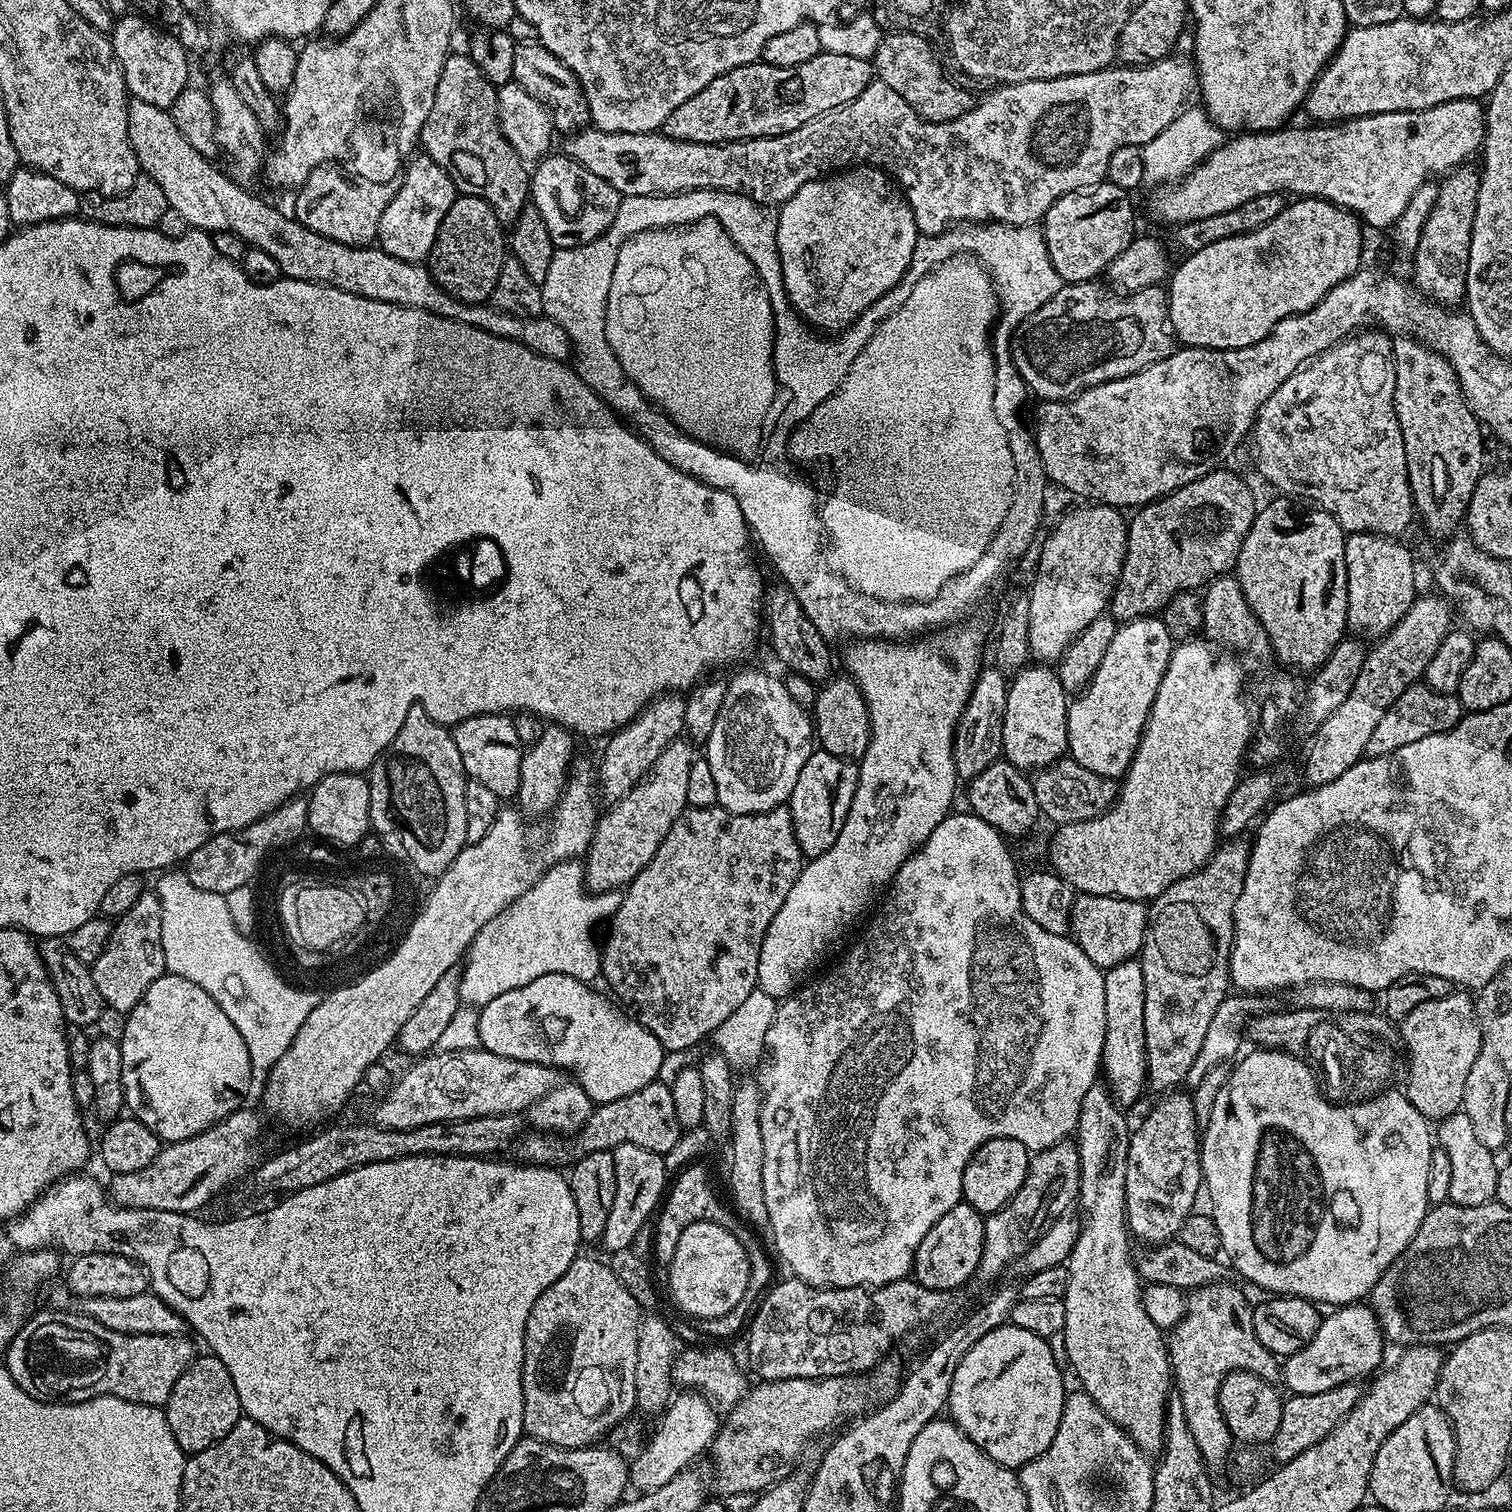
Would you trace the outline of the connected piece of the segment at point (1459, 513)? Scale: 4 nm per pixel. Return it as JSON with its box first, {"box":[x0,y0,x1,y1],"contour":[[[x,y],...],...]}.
{"box":[1392,335,1486,538],"contour":[[[1397,335],[1392,342],[1392,353],[1394,354],[1394,410],[1396,411],[1396,417],[1398,418],[1398,426],[1402,430],[1402,442],[1406,446],[1406,470],[1408,471],[1408,485],[1412,491],[1412,503],[1415,511],[1424,519],[1424,528],[1432,536],[1444,536],[1448,538],[1457,531],[1456,528],[1465,523],[1468,515],[1468,507],[1470,506],[1470,498],[1474,494],[1474,486],[1478,486],[1481,476],[1486,471],[1486,465],[1484,465],[1484,436],[1482,431],[1482,425],[1479,420],[1476,419],[1476,415],[1468,409],[1468,404],[1464,401],[1464,395],[1460,389],[1460,383],[1458,378],[1454,374],[1454,370],[1446,362],[1446,358],[1442,358],[1436,352],[1433,352],[1427,344],[1413,340],[1410,336]]]}

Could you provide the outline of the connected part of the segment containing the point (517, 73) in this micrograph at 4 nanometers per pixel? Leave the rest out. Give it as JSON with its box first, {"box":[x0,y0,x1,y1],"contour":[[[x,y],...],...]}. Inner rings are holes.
{"box":[513,43,589,134],"contour":[[[517,43],[514,50],[513,81],[520,84],[552,115],[552,127],[557,133],[571,134],[589,127],[588,103],[576,75],[546,47],[545,44]]]}

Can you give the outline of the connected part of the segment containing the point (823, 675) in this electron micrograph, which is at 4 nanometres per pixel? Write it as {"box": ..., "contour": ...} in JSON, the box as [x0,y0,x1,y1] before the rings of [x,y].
{"box":[762,582,834,684],"contour":[[[780,582],[776,584],[765,591],[762,601],[762,614],[766,619],[770,644],[777,658],[789,667],[791,673],[809,678],[815,684],[824,683],[825,680],[831,679],[834,672],[829,650],[831,647],[805,615],[800,602],[789,587]]]}

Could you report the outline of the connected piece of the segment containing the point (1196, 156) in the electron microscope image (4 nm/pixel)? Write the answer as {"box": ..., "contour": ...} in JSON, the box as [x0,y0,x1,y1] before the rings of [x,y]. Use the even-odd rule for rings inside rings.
{"box":[1142,107,1226,186],"contour":[[[1189,107],[1181,112],[1158,138],[1154,138],[1149,144],[1143,145],[1142,165],[1145,166],[1145,185],[1153,186],[1171,185],[1179,182],[1188,172],[1193,170],[1205,160],[1215,148],[1219,148],[1224,143],[1226,136],[1215,122],[1208,116],[1207,112],[1199,107]]]}

